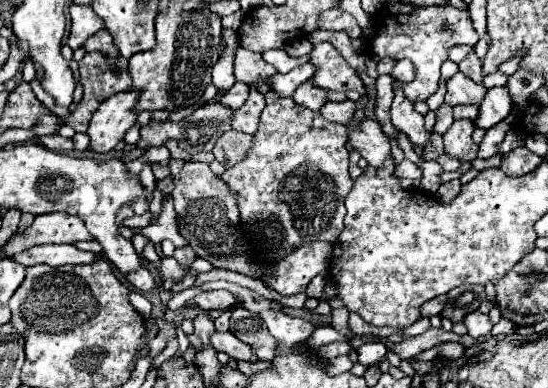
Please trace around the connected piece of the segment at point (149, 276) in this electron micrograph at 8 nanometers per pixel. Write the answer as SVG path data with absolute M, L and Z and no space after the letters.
M141 267L137 273L133 273L133 275L125 275L125 279L135 287L135 289L139 289L139 291L143 291L143 293L149 293L149 291L153 291L155 287L157 287L157 281L155 281L155 277L153 277L153 273L149 271L149 269L145 269L145 267Z

